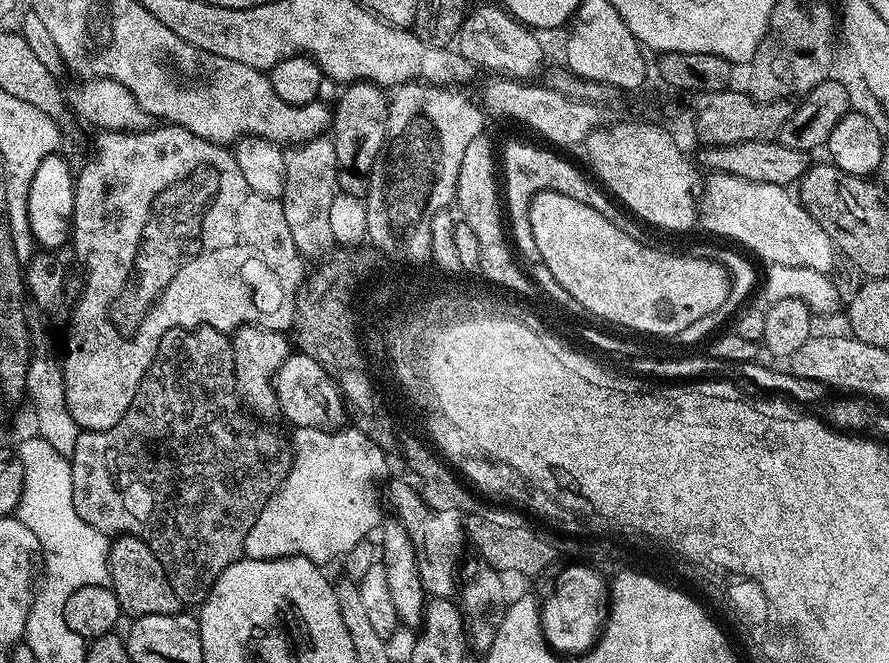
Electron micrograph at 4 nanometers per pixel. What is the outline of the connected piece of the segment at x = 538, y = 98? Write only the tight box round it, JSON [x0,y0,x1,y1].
[482,78,597,148]

